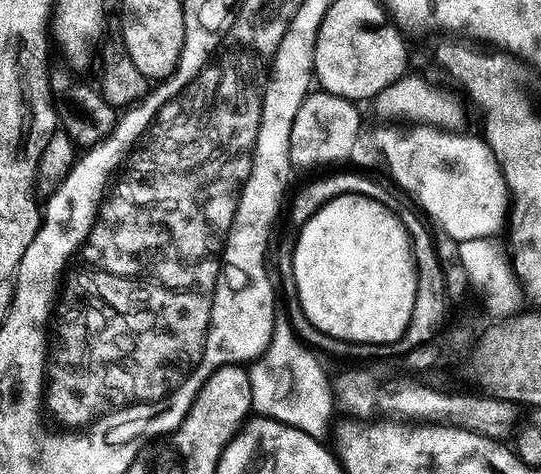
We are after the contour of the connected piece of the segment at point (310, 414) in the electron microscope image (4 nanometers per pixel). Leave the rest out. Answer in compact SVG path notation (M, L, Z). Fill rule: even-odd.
M278 319L273 326L268 351L248 369L254 409L262 417L303 430L303 434L325 438L333 420L335 388L320 359L322 357L312 347L306 346L293 331L288 319Z

